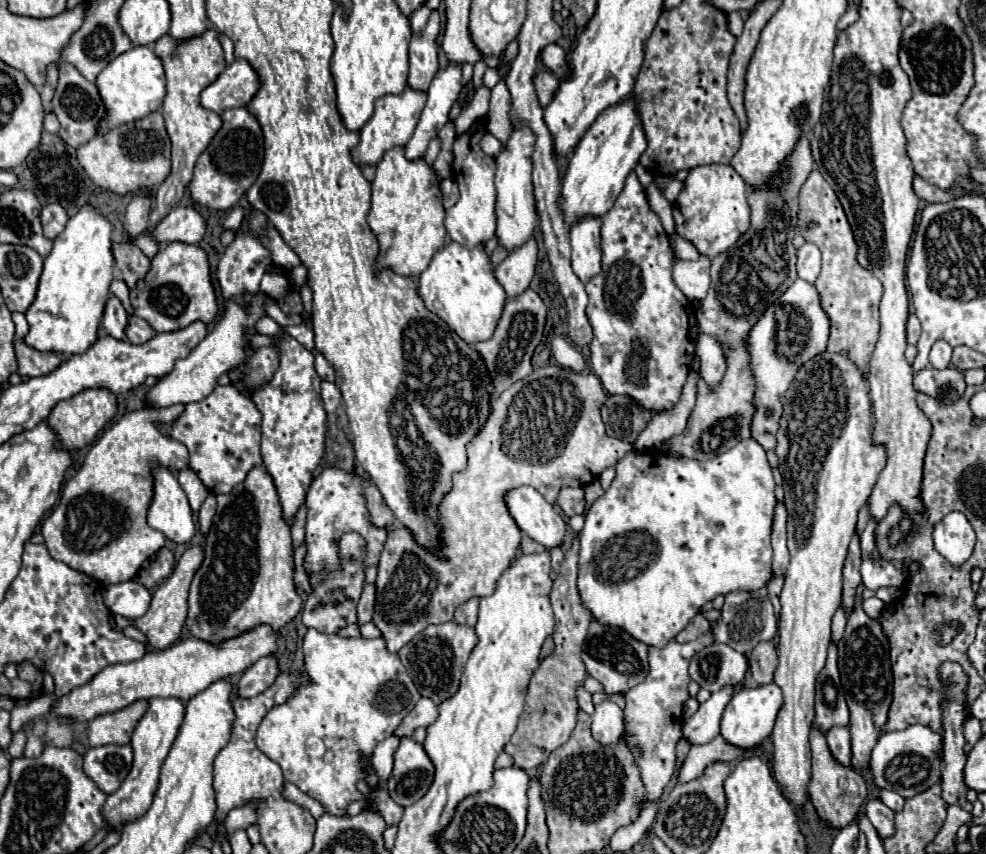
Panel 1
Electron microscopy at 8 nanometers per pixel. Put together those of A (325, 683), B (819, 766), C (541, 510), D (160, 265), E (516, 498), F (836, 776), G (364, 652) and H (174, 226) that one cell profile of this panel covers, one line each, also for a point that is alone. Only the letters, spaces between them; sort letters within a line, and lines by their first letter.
A G
B F
C E
D
H

